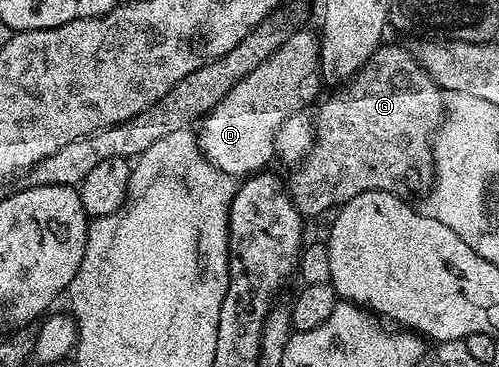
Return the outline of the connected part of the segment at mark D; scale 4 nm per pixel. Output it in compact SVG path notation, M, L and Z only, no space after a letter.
M309 28L294 30L286 42L280 46L255 72L250 72L215 104L210 114L205 115L199 123L199 141L201 153L215 168L219 168L224 174L231 174L241 180L250 174L264 171L269 161L274 161L277 149L275 148L275 136L279 128L292 114L298 113L317 94L317 89L323 86L323 79L319 73L321 69L321 43L318 35L309 31Z

